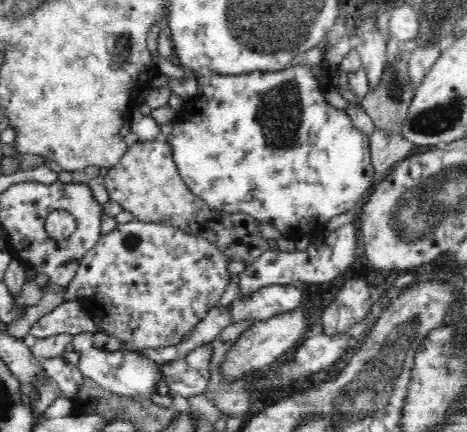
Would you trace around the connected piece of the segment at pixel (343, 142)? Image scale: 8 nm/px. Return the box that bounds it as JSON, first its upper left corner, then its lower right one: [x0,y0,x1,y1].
[166,60,374,240]

